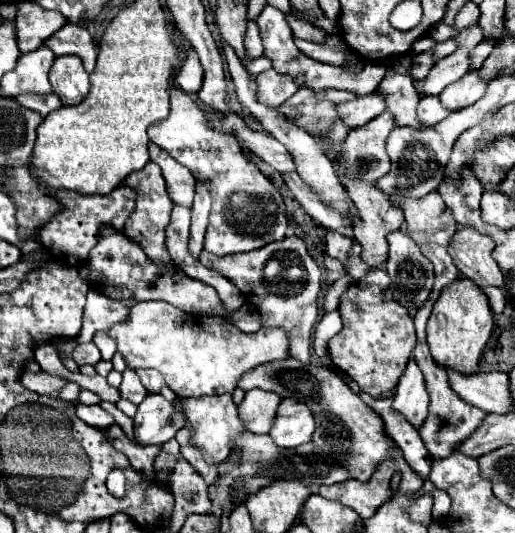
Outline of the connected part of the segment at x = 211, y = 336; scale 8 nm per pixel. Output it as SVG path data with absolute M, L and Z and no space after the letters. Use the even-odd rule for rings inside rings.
M166 301L136 303L128 319L114 325L108 335L116 341L130 369L156 369L178 397L234 393L238 379L254 367L288 357L288 337L282 329L262 327L248 335L224 317L184 313Z

